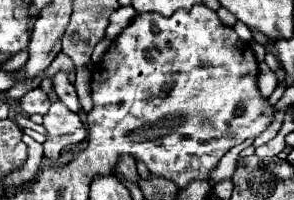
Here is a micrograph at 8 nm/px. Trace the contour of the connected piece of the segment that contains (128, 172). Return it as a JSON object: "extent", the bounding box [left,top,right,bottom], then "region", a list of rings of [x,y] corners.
{"extent":[115,155,139,183],"region":[[[121,155],[121,157],[119,157],[119,163],[115,165],[115,169],[117,169],[127,181],[133,181],[133,183],[139,181],[139,175],[137,175],[137,169],[135,169],[135,159],[133,159],[133,157]]]}

